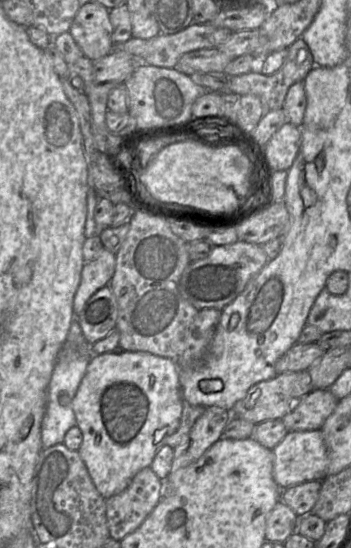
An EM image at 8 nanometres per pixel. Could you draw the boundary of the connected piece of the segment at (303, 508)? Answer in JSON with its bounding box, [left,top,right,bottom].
[281,480,322,517]

